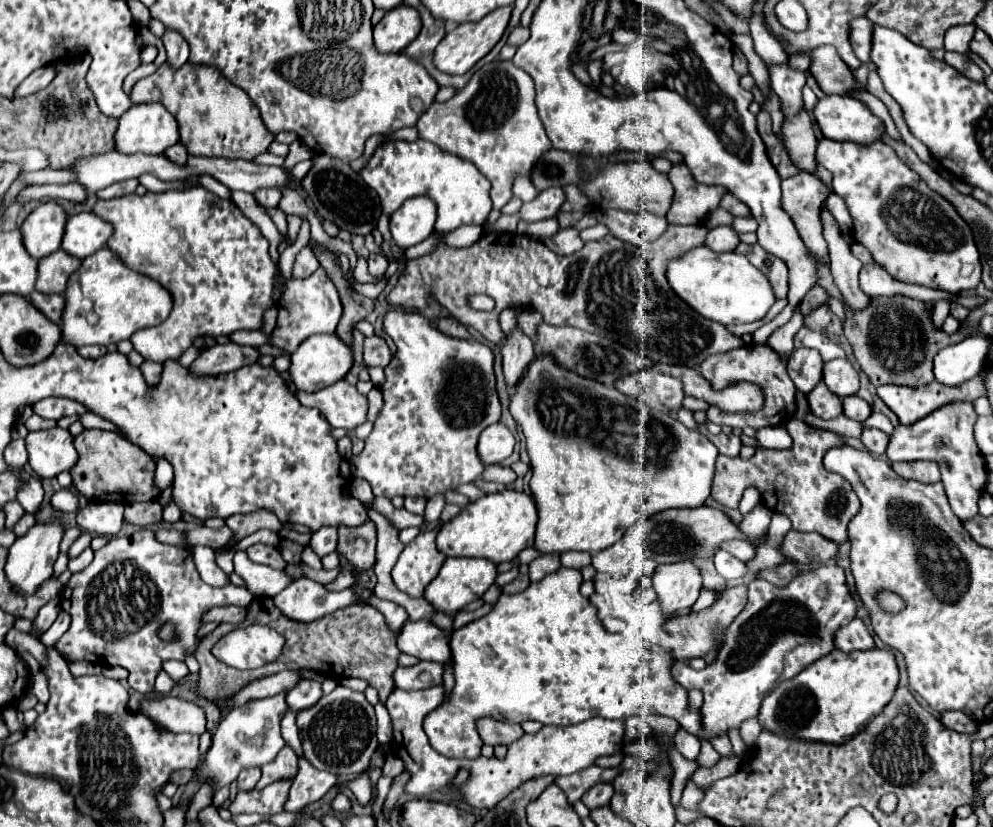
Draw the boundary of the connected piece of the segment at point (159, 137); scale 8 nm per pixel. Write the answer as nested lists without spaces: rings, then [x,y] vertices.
[[[137,104],[119,120],[115,150],[125,154],[161,154],[177,140],[177,122],[161,104]]]

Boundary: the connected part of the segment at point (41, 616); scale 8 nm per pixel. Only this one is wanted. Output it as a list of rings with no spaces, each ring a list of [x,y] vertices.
[[[53,598],[49,604],[45,604],[41,610],[39,610],[39,614],[37,614],[37,618],[33,620],[35,622],[35,632],[37,632],[37,638],[55,622],[55,618],[57,618],[57,614],[59,614],[59,598]]]

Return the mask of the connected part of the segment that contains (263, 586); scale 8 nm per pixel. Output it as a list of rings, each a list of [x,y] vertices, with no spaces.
[[[245,552],[235,554],[235,572],[245,580],[245,586],[249,592],[253,592],[253,596],[275,596],[291,582],[285,572],[259,566],[251,562]]]

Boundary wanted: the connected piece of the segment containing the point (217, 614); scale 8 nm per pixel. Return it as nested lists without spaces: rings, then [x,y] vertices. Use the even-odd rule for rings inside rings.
[[[217,606],[217,608],[209,608],[207,612],[203,612],[201,616],[201,624],[211,624],[211,622],[231,622],[231,624],[239,624],[245,618],[245,608],[237,608],[237,606]]]

